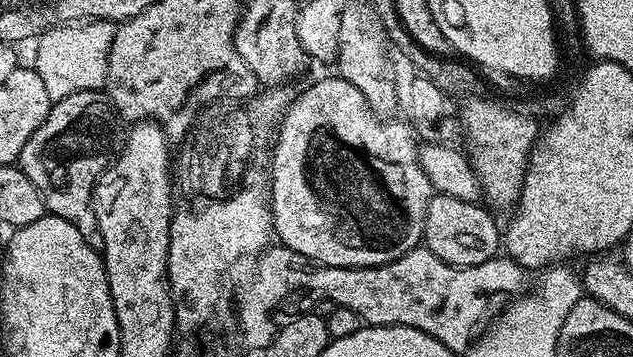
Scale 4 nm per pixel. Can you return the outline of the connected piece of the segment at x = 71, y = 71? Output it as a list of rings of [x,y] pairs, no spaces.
[[[105,20],[92,22],[64,22],[39,35],[35,46],[33,68],[45,84],[52,103],[59,102],[73,92],[102,91],[107,85],[109,48],[113,44],[116,23]]]

